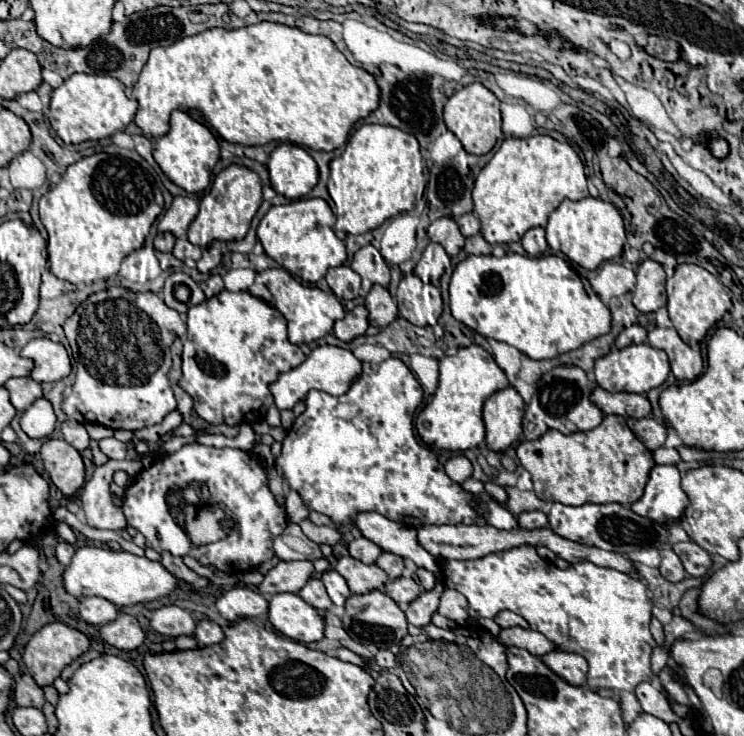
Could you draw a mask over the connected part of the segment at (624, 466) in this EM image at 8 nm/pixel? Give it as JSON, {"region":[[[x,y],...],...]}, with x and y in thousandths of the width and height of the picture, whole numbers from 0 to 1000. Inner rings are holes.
{"region":[[[813,564],[805,580],[786,588],[757,591],[735,586],[719,599],[698,602],[695,621],[714,643],[716,667],[724,678],[773,689],[789,683],[851,686],[864,673],[872,640],[880,632],[875,613],[845,586],[840,567],[832,564]]]}

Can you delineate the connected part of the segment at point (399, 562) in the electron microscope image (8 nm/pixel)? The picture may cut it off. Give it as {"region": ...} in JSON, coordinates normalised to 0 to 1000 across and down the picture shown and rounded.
{"region":[[[512,751],[507,760],[507,768],[523,781],[523,787],[534,787],[544,779],[544,768],[542,768],[542,757],[528,754],[528,751]]]}

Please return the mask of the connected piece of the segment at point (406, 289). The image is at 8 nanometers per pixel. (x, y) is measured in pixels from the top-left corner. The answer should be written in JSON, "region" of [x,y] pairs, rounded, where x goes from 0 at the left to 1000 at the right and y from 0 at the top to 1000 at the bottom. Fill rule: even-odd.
{"region":[[[555,371],[539,379],[531,406],[536,428],[560,444],[585,443],[595,424],[591,393],[581,385],[566,385]]]}

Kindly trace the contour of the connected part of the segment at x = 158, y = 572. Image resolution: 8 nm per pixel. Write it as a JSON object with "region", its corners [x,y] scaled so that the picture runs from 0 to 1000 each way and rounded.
{"region":[[[106,743],[98,754],[95,768],[85,779],[87,798],[101,811],[138,811],[157,825],[173,825],[184,819],[200,819],[227,808],[241,787],[230,781],[214,762],[187,757],[171,749],[152,749],[144,743]]]}

